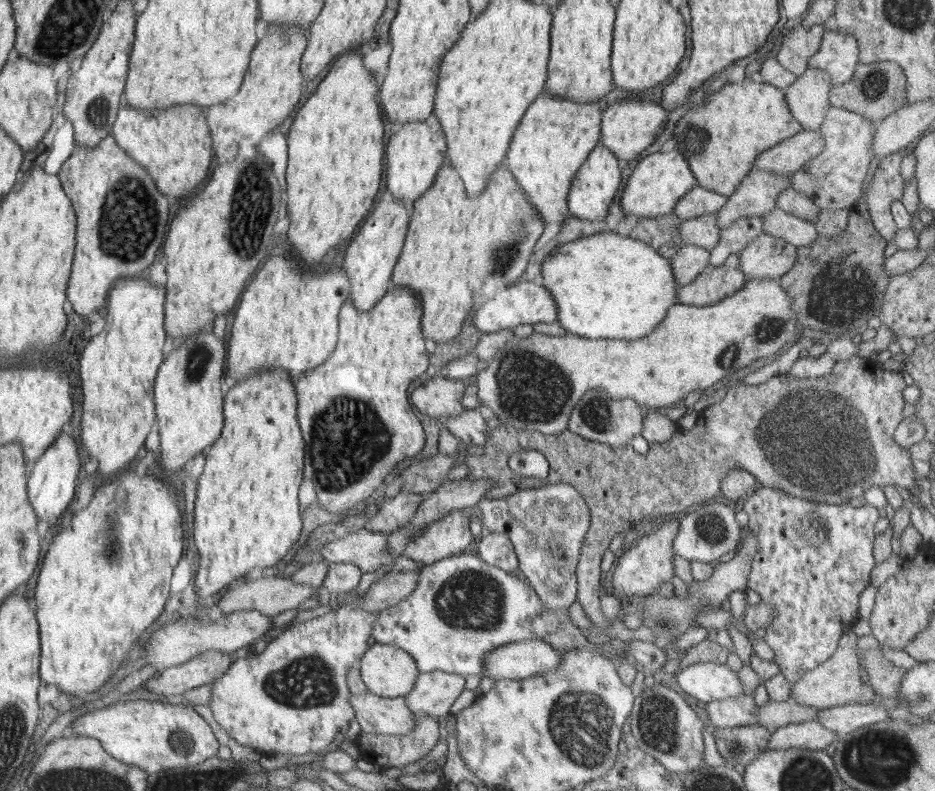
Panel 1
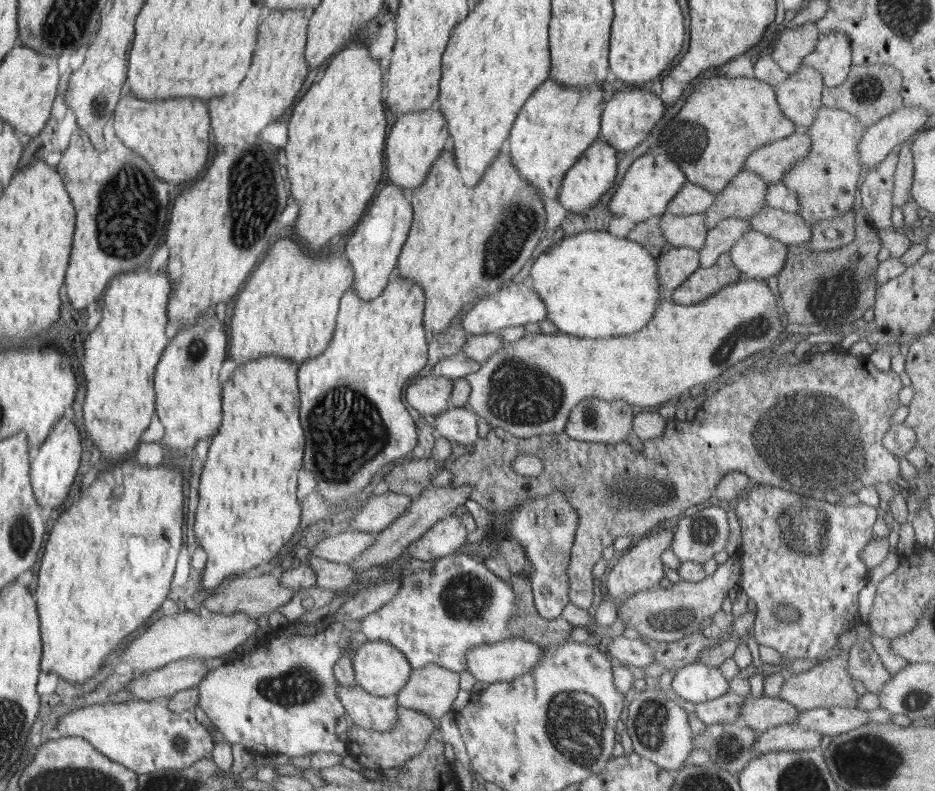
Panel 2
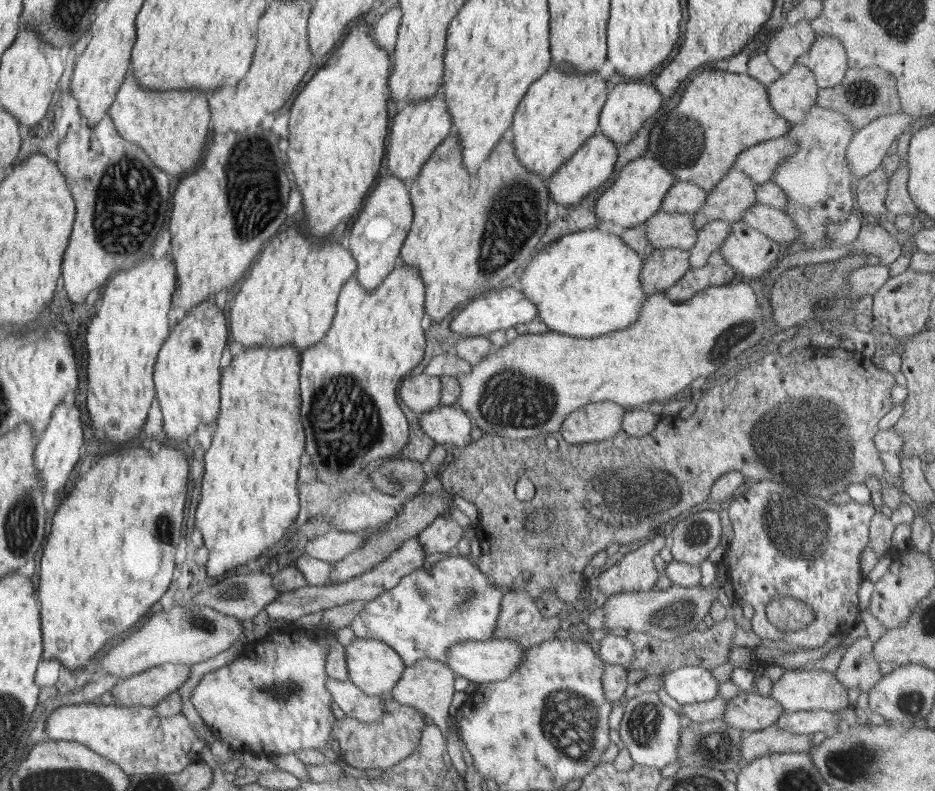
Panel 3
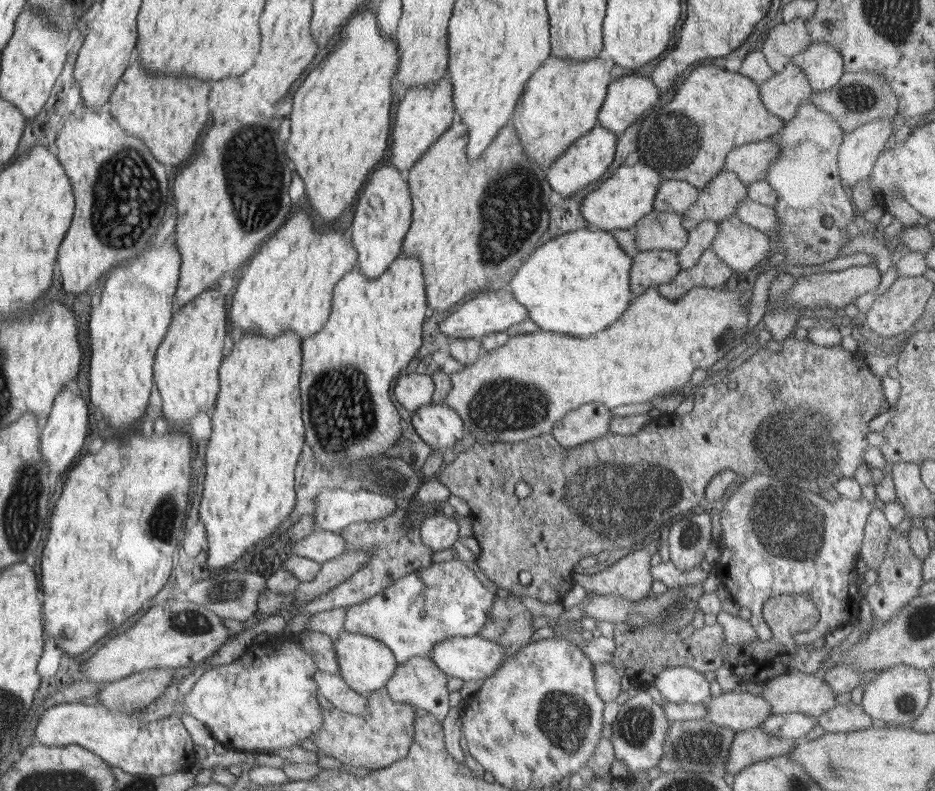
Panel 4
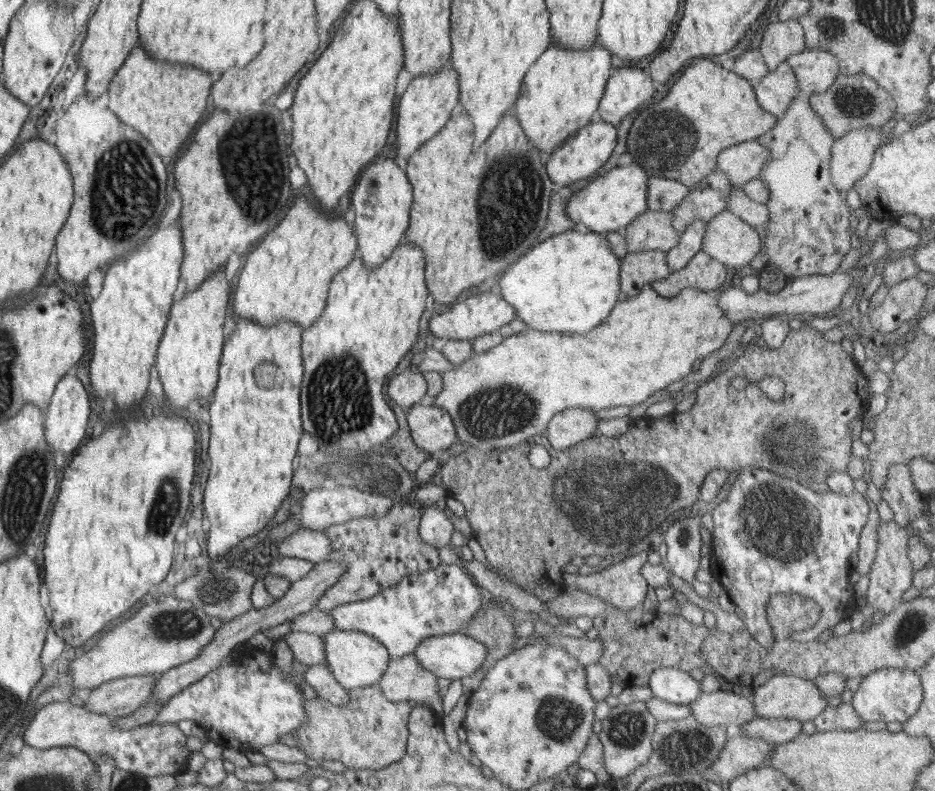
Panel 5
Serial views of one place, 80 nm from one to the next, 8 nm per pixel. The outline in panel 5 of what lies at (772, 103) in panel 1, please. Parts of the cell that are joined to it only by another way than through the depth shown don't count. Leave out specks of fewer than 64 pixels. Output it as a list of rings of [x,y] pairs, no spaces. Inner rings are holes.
[[[702,58],[696,59],[696,62],[684,70],[682,78],[678,78],[678,82],[670,88],[670,94],[664,100],[646,105],[638,110],[638,116],[628,115],[617,124],[617,140],[622,144],[626,138],[626,152],[622,156],[626,156],[626,160],[633,160],[634,165],[641,165],[650,177],[678,180],[680,184],[694,189],[705,176],[717,169],[717,158],[721,150],[758,139],[775,128],[776,123],[777,117],[767,113],[759,105],[748,79],[712,63],[710,59]]]

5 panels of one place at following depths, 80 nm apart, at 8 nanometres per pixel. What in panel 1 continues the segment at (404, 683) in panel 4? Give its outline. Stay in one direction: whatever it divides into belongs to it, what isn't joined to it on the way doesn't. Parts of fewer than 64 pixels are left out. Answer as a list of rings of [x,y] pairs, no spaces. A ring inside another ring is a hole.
[[[442,671],[421,672],[416,686],[404,700],[414,714],[446,717],[462,690],[464,678],[460,675]]]

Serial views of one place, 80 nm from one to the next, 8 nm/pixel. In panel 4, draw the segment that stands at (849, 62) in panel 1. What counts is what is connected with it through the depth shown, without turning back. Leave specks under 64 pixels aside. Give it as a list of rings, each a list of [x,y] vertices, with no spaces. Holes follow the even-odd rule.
[[[824,40],[811,43],[804,52],[793,56],[791,62],[804,71],[814,92],[827,92],[844,73],[843,56]]]

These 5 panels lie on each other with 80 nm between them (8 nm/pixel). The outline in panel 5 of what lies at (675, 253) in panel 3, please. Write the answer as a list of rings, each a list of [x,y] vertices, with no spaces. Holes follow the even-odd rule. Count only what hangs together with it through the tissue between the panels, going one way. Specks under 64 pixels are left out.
[[[664,251],[629,253],[624,259],[620,260],[620,292],[623,297],[634,297],[642,291],[645,285],[650,285],[654,281],[668,279],[673,272],[666,264]]]

